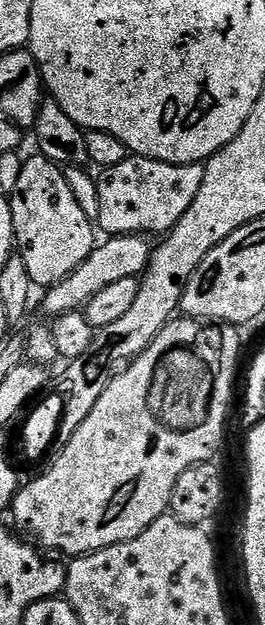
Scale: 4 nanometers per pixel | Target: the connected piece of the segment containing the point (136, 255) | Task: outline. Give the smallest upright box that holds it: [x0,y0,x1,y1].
[44,235,153,319]

